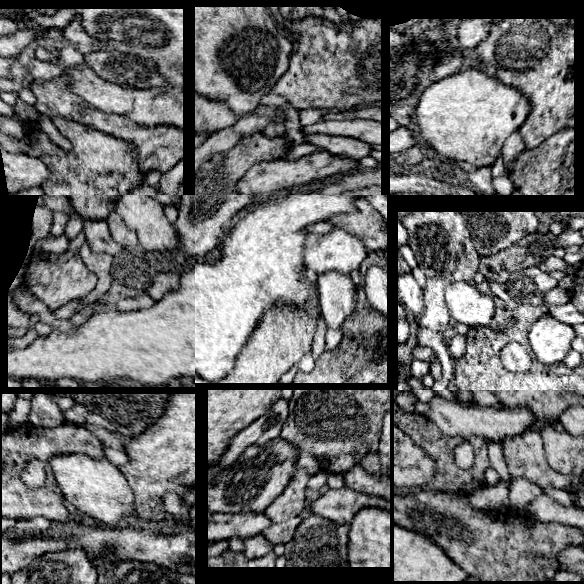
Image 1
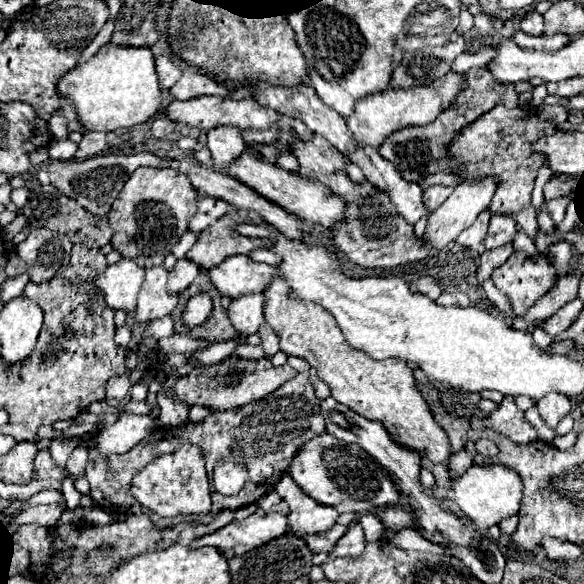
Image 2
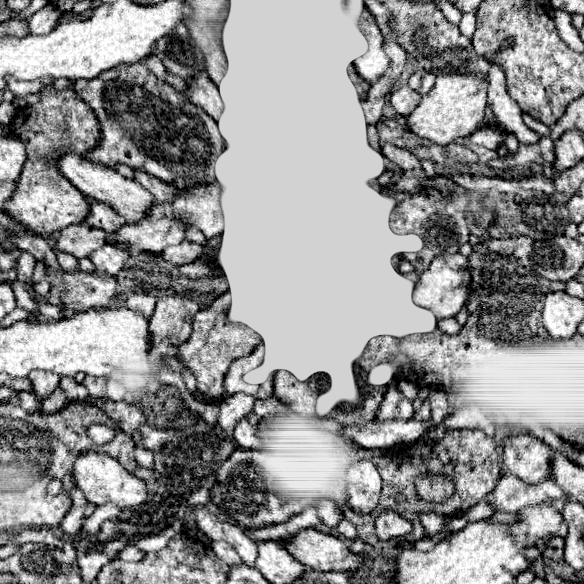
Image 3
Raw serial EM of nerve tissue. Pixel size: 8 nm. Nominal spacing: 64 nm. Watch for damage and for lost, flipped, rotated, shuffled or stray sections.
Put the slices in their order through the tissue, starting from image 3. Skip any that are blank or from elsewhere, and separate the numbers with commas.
3, 2, 1

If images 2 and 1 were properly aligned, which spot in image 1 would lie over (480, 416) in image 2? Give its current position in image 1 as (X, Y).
(83, 413)

